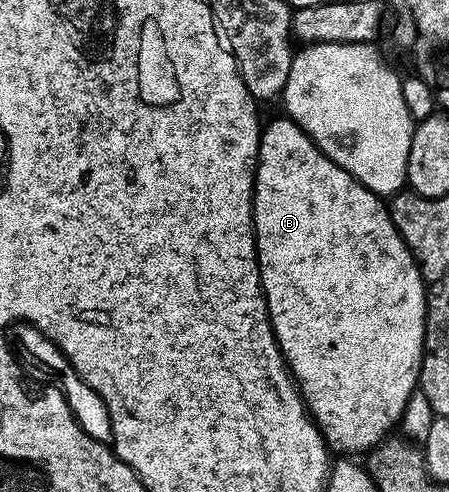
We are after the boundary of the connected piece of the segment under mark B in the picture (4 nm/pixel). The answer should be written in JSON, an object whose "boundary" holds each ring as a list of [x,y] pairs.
{"boundary":[[[279,115],[267,125],[265,122],[258,139],[258,166],[254,172],[254,246],[258,249],[258,274],[262,280],[262,293],[266,297],[266,309],[270,312],[270,326],[310,416],[335,454],[365,454],[395,432],[402,420],[404,407],[418,389],[418,372],[422,366],[426,338],[426,284],[422,282],[412,251],[404,243],[400,231],[396,231],[383,198],[348,175],[344,167],[332,163],[332,159],[318,150],[314,140],[285,115]]]}

